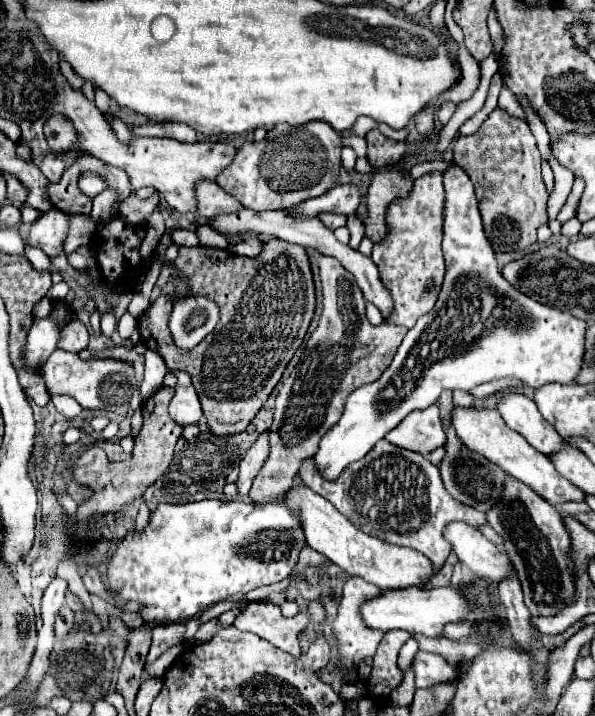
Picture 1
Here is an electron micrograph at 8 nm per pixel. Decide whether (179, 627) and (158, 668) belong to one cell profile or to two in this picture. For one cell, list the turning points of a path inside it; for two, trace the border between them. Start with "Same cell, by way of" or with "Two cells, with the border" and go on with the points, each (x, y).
Two cells, with the border (145, 665), (153, 664), (164, 652), (167, 652), (167, 649), (181, 644)

